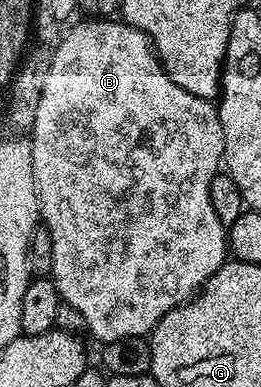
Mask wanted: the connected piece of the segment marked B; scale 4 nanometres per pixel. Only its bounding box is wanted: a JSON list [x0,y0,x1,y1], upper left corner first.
[30,18,229,344]

